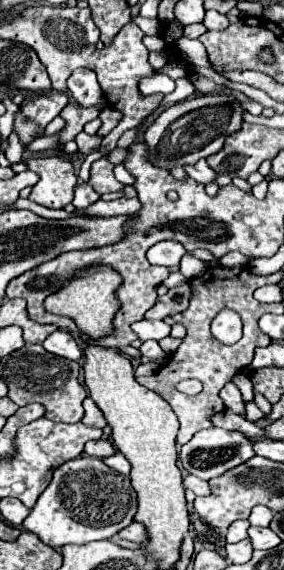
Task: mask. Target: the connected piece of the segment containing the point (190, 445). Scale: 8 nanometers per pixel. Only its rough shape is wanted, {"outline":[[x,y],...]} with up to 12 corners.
{"outline":[[200,430],[180,448],[182,466],[210,480],[254,456],[240,432]]}

